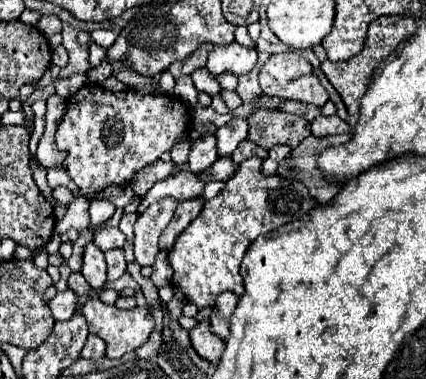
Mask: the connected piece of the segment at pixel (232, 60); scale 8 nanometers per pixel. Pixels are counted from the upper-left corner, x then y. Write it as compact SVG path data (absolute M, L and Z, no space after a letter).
M238 43L230 45L218 45L208 53L206 69L212 77L218 77L222 73L232 73L236 77L248 73L256 65L256 49L242 47Z

